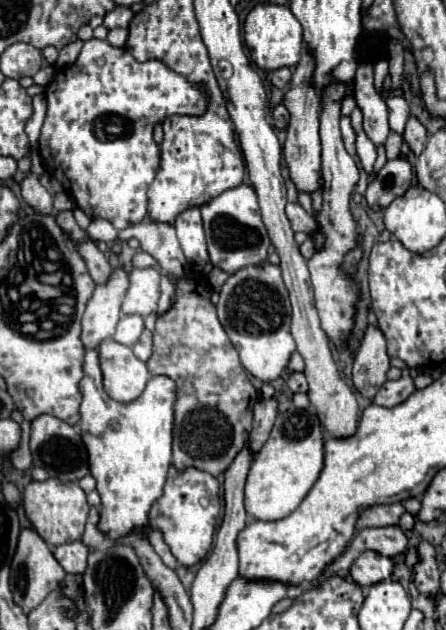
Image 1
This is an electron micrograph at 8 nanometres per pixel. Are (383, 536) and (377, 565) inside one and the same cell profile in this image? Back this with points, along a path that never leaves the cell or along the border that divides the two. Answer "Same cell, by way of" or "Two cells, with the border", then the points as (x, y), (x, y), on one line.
Two cells, with the border (347, 571), (355, 562), (355, 559), (368, 550), (376, 551), (385, 557), (395, 559)

